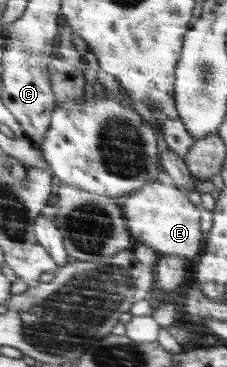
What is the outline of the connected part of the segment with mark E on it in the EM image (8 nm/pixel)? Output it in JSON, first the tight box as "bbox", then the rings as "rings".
{"bbox":[120,181,205,260],"rings":[[[159,181],[148,183],[146,187],[131,195],[120,196],[127,217],[128,228],[138,244],[144,244],[164,255],[187,256],[187,260],[200,257],[205,247],[200,235],[201,207],[189,201],[184,189],[165,186]]]}

